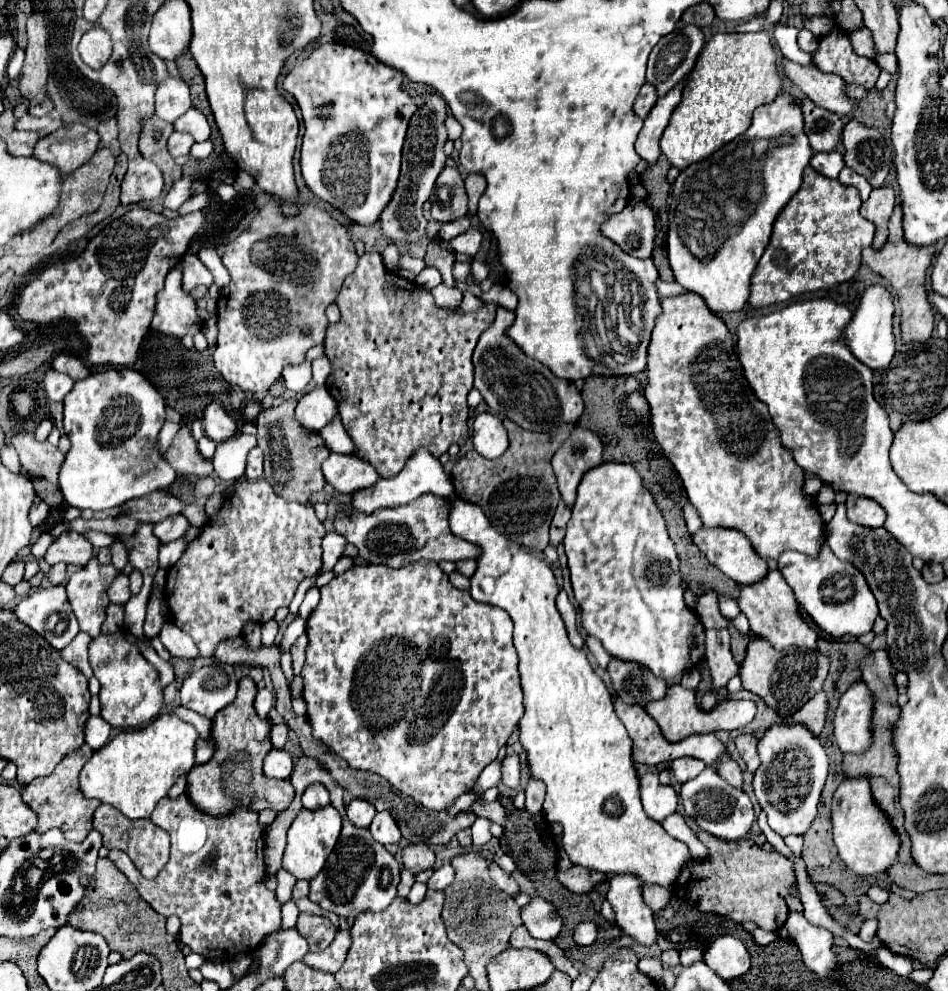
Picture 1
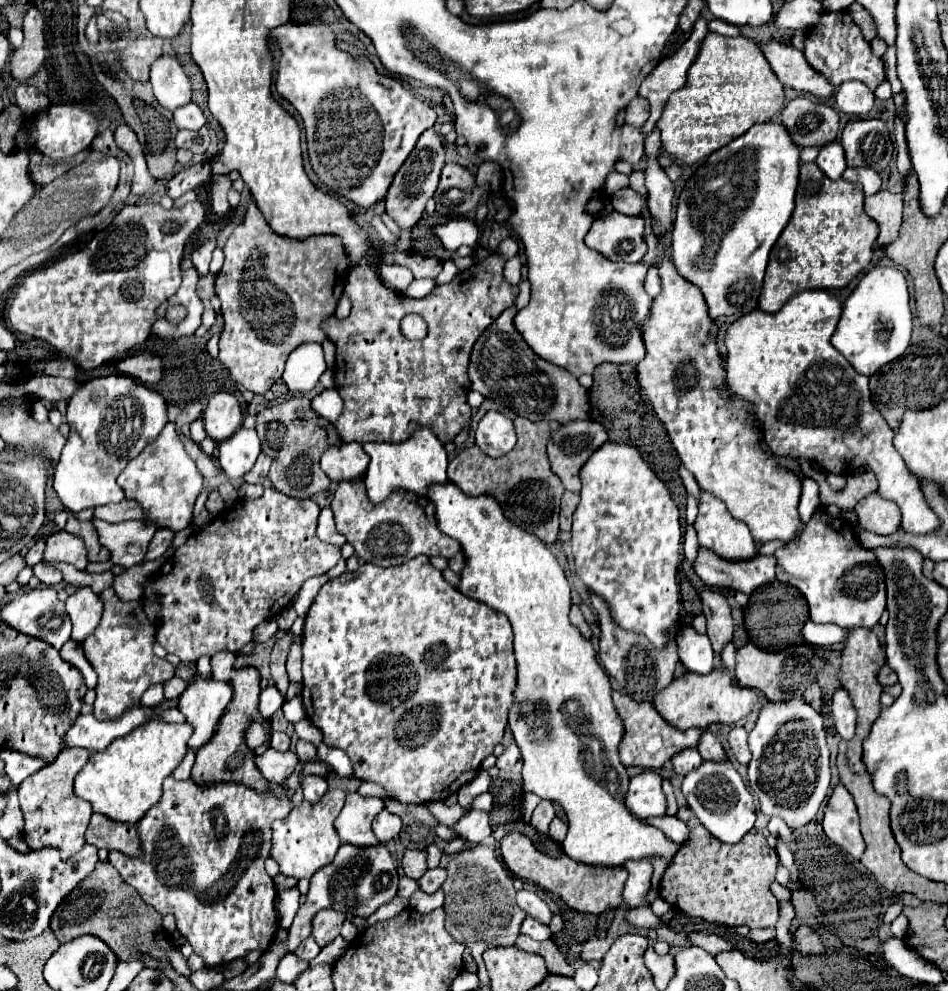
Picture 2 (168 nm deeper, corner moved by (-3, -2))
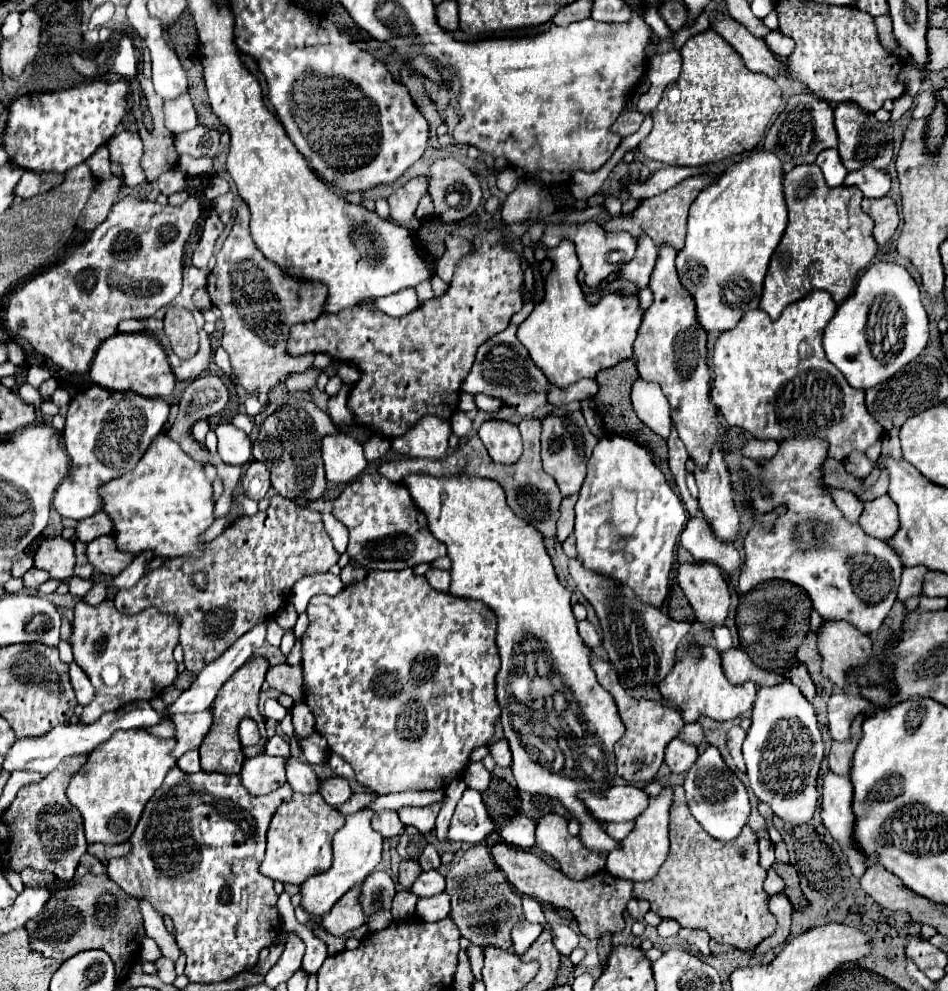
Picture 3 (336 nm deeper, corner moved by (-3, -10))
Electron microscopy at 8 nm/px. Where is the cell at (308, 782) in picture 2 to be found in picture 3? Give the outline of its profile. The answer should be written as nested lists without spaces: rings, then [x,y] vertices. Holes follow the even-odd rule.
[[[288,758],[286,776],[288,776],[288,784],[298,794],[306,794],[306,796],[316,794],[320,788],[320,780],[314,774],[312,766],[308,762],[298,760],[298,758]]]

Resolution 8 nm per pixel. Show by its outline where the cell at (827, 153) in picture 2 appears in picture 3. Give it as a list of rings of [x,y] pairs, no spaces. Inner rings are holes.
[[[828,148],[826,152],[820,152],[816,158],[816,164],[822,168],[828,186],[840,186],[848,174],[848,170],[844,168],[836,148]]]

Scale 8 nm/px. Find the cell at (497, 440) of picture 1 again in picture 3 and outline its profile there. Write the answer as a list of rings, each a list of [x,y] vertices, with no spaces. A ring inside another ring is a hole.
[[[486,420],[478,430],[490,458],[498,464],[512,464],[522,454],[522,440],[516,424],[504,420]]]

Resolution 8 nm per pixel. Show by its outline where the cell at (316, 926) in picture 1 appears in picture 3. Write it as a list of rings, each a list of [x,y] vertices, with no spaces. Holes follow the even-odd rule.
[[[360,886],[348,890],[324,916],[322,916],[322,928],[330,932],[332,936],[344,936],[358,926],[366,922],[364,912],[358,906],[358,894]]]

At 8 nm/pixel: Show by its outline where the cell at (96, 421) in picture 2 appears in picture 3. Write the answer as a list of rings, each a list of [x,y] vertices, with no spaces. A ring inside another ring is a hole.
[[[98,384],[74,396],[68,406],[64,428],[64,446],[70,458],[70,468],[54,496],[54,508],[58,514],[62,518],[84,520],[94,512],[100,512],[100,486],[130,472],[138,464],[150,442],[166,424],[168,410],[170,406],[162,398],[144,398],[134,392],[108,390]]]

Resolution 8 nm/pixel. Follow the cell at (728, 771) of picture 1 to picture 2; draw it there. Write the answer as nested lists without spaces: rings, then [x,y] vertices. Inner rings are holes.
[[[708,728],[702,730],[700,742],[698,742],[698,752],[704,760],[724,760],[726,758],[722,744],[716,740],[716,736]]]

